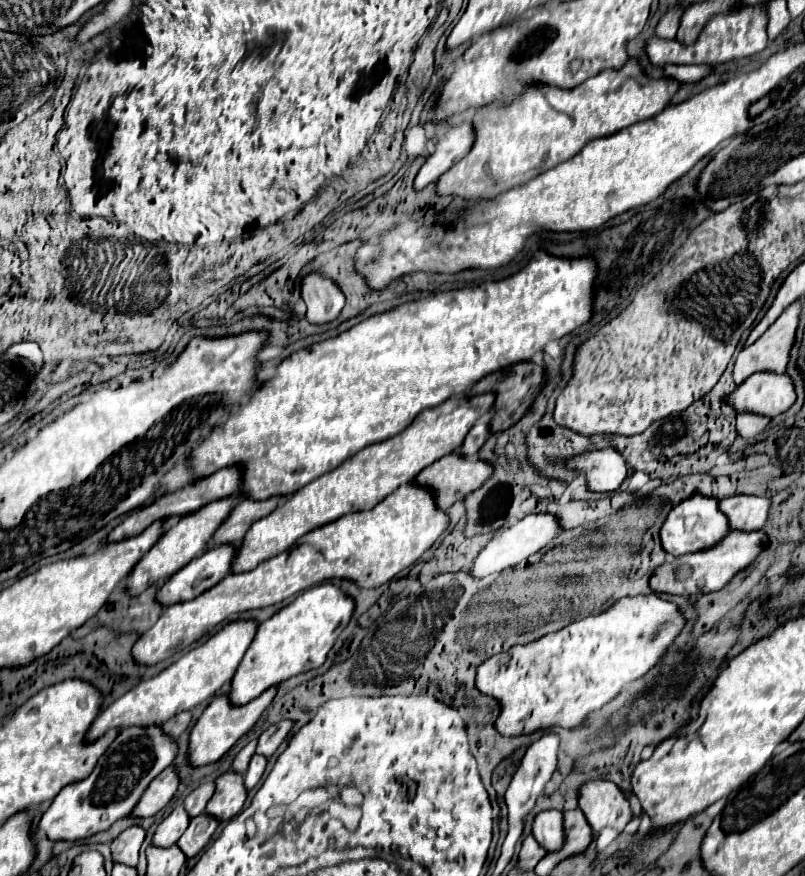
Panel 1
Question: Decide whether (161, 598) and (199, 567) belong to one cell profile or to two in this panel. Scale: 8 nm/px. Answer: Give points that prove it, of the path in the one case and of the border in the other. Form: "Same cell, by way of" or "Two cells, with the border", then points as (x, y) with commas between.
Same cell, by way of (169, 597), (178, 582)

